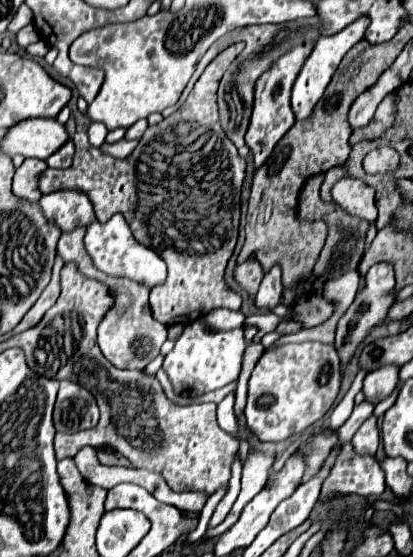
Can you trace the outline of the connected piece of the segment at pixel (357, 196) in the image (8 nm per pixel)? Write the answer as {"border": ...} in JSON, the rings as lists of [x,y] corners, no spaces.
{"border":[[[345,176],[333,186],[331,194],[334,201],[344,206],[352,216],[360,216],[370,224],[376,220],[374,188],[366,186],[362,180]]]}

